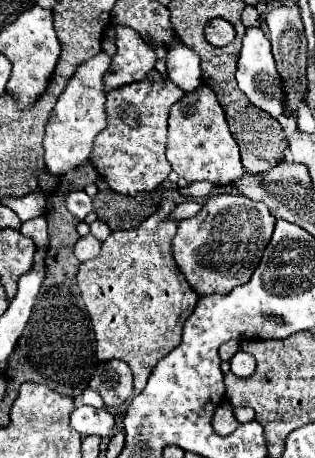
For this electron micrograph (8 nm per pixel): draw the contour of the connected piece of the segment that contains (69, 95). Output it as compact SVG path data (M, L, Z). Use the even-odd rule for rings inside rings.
M98 52L94 58L86 60L76 74L70 78L66 90L60 94L44 136L44 150L46 150L46 168L54 176L62 176L82 162L86 162L94 148L94 138L106 128L106 90L104 90L104 74L110 68L112 56L106 52Z

